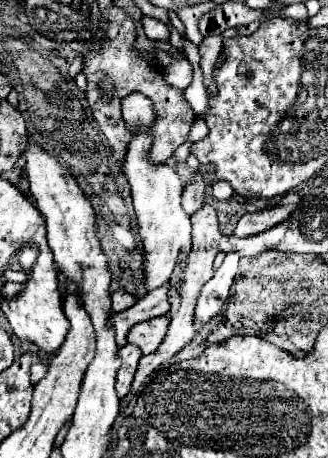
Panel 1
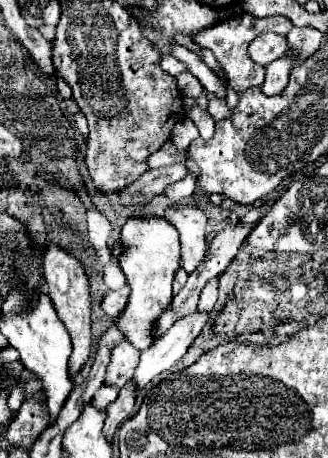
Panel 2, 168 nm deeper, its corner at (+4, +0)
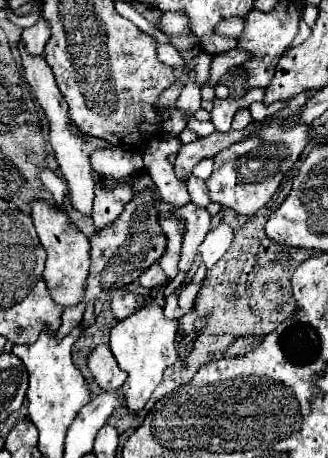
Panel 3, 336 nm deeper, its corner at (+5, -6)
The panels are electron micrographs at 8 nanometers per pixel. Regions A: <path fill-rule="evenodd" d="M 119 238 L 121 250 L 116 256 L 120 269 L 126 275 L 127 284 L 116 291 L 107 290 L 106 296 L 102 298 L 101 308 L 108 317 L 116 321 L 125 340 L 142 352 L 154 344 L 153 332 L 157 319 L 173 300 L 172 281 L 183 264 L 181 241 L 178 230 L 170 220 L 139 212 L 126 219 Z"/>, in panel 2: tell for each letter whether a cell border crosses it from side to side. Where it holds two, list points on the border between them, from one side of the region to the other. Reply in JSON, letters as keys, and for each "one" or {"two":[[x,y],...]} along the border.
{"A":{"two":[[127,283],[129,290],[126,304],[115,318],[116,320]]}}

